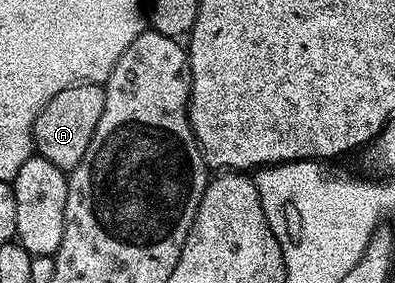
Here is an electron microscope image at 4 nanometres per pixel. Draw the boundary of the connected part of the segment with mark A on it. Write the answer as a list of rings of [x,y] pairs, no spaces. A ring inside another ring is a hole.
[[[80,82],[77,86],[66,88],[42,108],[38,120],[34,120],[32,144],[35,153],[41,158],[50,160],[59,170],[71,172],[86,156],[86,148],[90,148],[90,136],[94,136],[94,128],[98,128],[98,120],[102,120],[104,107],[104,88],[98,82]]]

